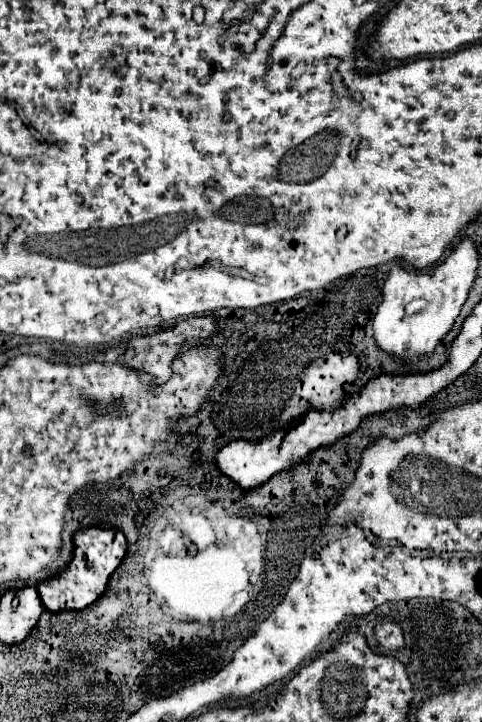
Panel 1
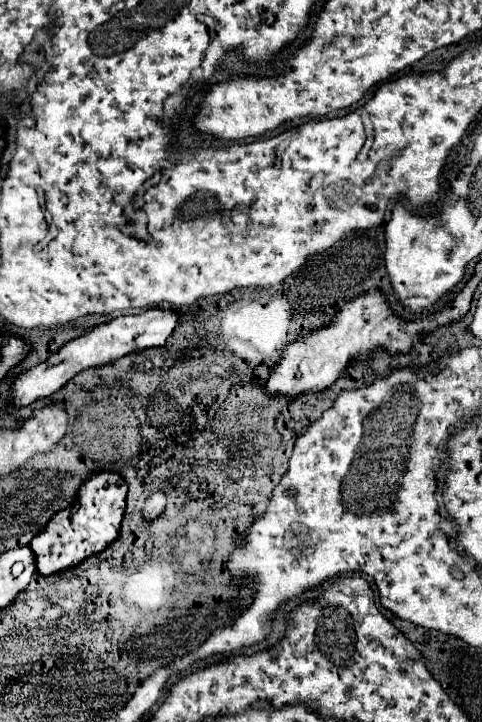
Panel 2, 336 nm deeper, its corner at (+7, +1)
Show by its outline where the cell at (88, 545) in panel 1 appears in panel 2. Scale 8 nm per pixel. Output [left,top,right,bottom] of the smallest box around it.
[29,472,127,576]

